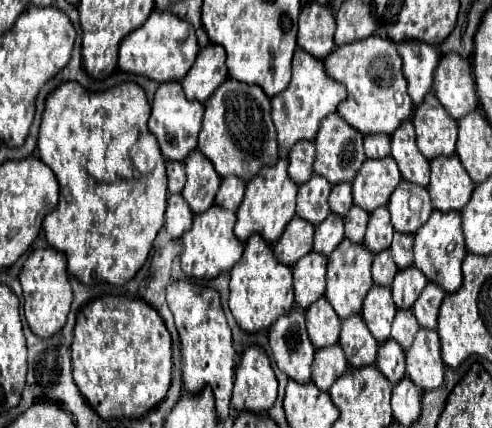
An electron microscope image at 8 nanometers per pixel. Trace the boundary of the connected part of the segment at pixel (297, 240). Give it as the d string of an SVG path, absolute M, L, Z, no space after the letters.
M298 216L292 218L292 222L288 222L288 230L280 236L280 242L274 244L274 256L286 266L296 264L304 254L312 252L312 236L314 224Z

